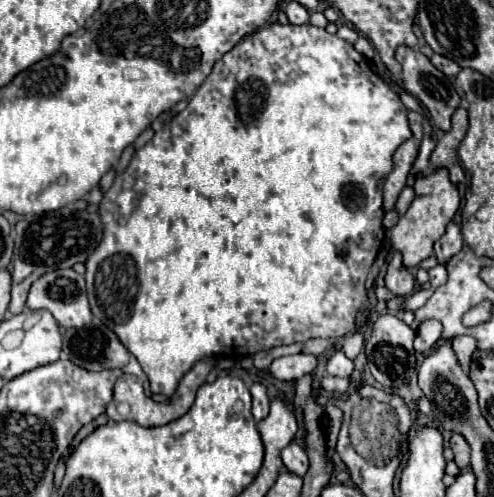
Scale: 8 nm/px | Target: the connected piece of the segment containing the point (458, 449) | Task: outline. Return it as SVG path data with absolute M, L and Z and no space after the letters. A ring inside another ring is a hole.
M453 434L451 436L451 450L453 450L453 454L455 454L455 462L457 462L457 466L461 468L461 470L465 470L467 466L469 466L469 444L467 444L467 440L463 440L463 436L459 436L459 434Z

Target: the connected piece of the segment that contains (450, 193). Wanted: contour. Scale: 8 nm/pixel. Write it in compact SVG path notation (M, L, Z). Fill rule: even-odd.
M435 168L429 174L421 174L415 180L415 198L409 204L407 212L399 218L399 222L385 232L387 240L393 244L395 250L403 254L403 264L407 268L417 266L421 260L433 254L433 244L443 236L447 224L453 220L455 212L459 210L461 196L455 184L449 180L449 174L445 168Z

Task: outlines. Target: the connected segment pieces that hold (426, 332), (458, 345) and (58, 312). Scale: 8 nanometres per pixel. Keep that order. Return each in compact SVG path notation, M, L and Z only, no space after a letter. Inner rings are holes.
M427 320L417 332L415 350L417 352L429 352L439 338L441 338L441 324L439 324L439 320Z
M455 336L453 338L453 350L457 352L457 358L459 358L459 364L461 366L469 366L475 350L477 350L477 344L475 344L475 338L473 336Z
M65 268L65 270L53 270L43 274L39 280L33 282L31 290L29 290L29 298L27 298L27 308L31 310L49 310L53 314L53 318L63 326L63 328L71 328L71 326L87 326L93 322L93 314L89 308L89 300L87 300L87 286L85 286L85 276L77 274L73 268Z

